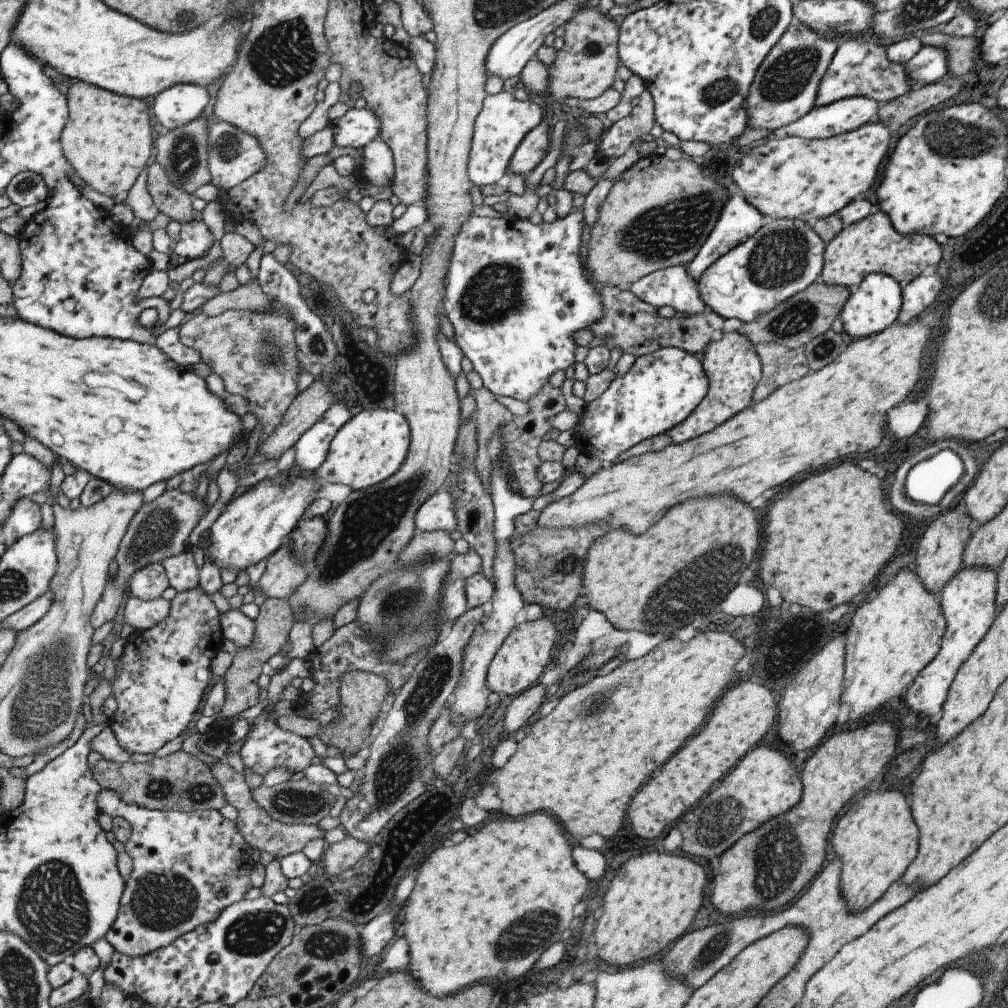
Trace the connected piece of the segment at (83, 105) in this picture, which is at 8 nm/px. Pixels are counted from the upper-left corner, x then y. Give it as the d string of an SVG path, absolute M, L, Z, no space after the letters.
M77 81L67 92L70 121L62 145L76 174L93 190L116 199L125 196L155 155L154 117L149 101Z

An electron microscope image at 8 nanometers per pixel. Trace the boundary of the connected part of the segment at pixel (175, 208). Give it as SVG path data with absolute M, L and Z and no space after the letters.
M154 162L148 174L148 189L159 207L159 212L166 214L171 220L184 223L191 218L191 198L185 191L175 188L167 180L163 167Z

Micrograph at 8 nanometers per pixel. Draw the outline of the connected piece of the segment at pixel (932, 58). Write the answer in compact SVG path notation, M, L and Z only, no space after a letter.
M922 46L915 56L904 64L904 70L913 88L935 83L937 78L947 74L946 55L942 49Z

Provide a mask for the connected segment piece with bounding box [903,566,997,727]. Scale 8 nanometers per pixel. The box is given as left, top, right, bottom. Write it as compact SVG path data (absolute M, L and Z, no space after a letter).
M980 566L959 569L939 591L940 607L946 622L939 650L927 666L918 672L903 694L905 705L917 712L918 717L927 717L931 727L941 718L942 704L957 669L995 620L995 595L996 571Z

